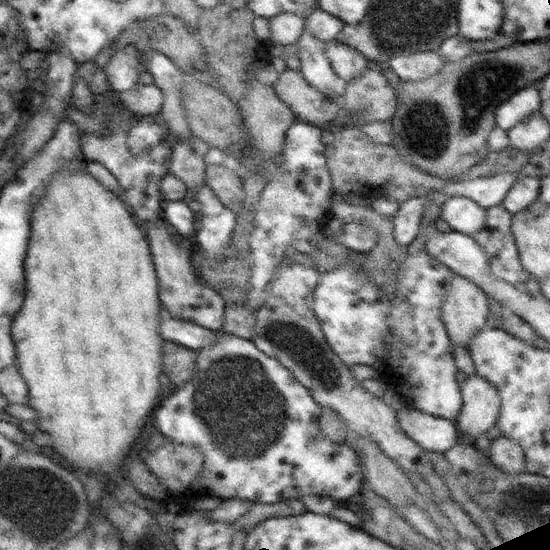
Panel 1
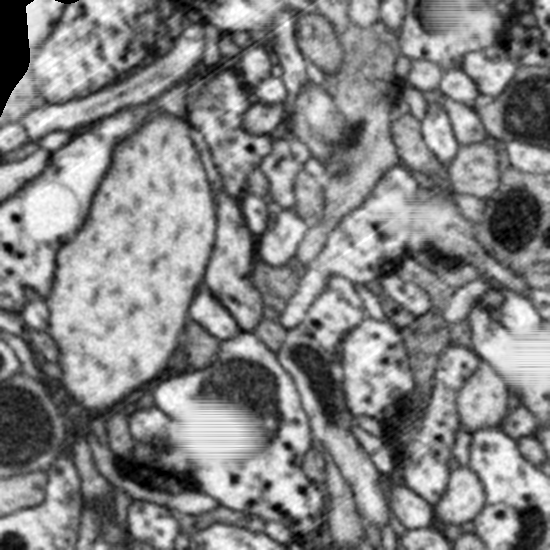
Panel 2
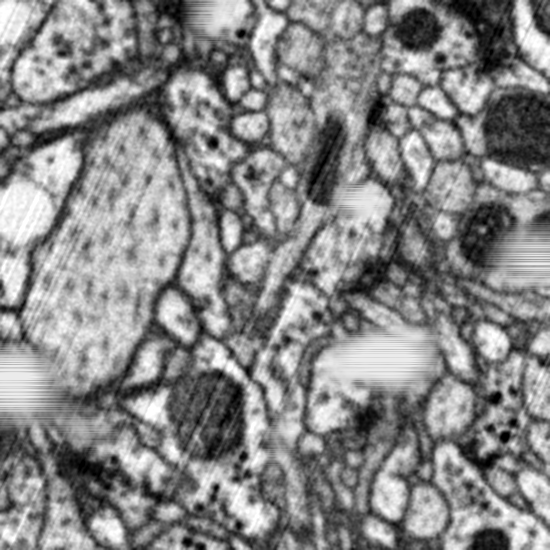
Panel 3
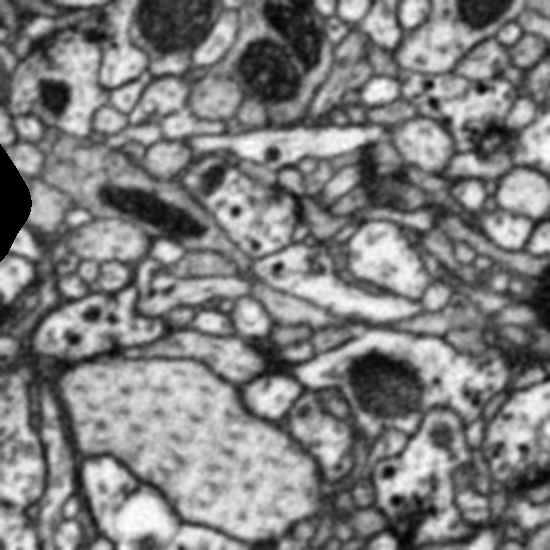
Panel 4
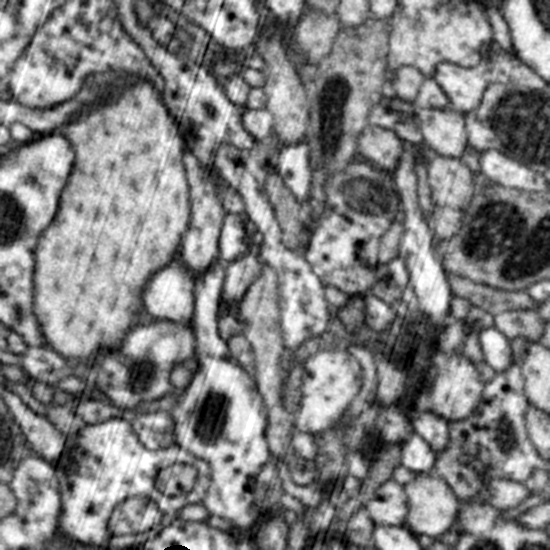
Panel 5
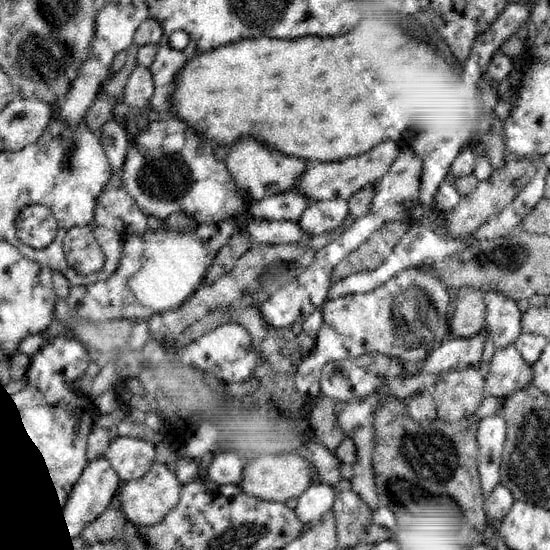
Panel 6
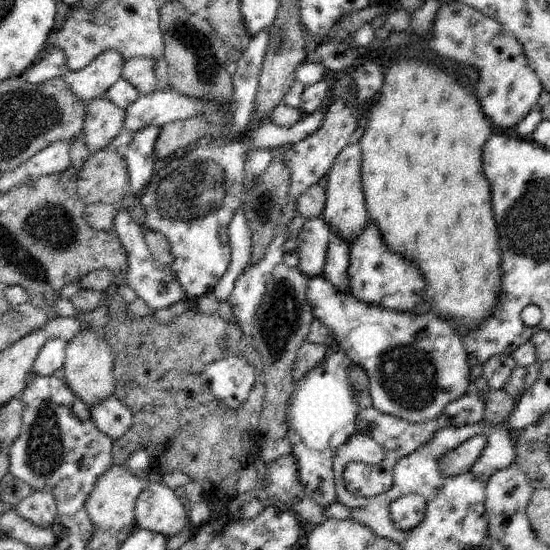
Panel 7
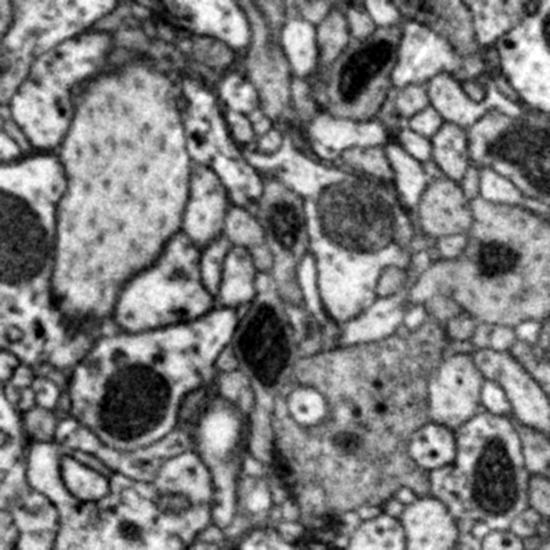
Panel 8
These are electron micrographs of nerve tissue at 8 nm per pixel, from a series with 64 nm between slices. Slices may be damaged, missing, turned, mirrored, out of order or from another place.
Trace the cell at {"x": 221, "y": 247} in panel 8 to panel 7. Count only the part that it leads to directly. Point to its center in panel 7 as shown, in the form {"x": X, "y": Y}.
{"x": 336, "y": 260}

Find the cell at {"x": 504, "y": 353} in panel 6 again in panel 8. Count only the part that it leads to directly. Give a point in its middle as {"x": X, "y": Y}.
{"x": 450, "y": 150}

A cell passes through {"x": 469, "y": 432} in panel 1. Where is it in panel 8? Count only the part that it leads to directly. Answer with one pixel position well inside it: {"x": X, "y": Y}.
{"x": 431, "y": 533}

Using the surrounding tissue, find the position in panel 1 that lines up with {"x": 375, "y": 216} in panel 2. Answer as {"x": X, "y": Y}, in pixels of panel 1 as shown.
{"x": 293, "y": 176}

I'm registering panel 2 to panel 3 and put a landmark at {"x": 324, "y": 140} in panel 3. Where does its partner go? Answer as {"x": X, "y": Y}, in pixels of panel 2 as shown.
{"x": 347, "y": 126}

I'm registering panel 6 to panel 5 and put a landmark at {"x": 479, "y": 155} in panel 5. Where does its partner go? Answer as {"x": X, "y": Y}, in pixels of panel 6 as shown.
{"x": 492, "y": 414}

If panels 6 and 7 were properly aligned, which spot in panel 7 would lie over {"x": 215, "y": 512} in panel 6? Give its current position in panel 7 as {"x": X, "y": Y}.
{"x": 78, "y": 449}

